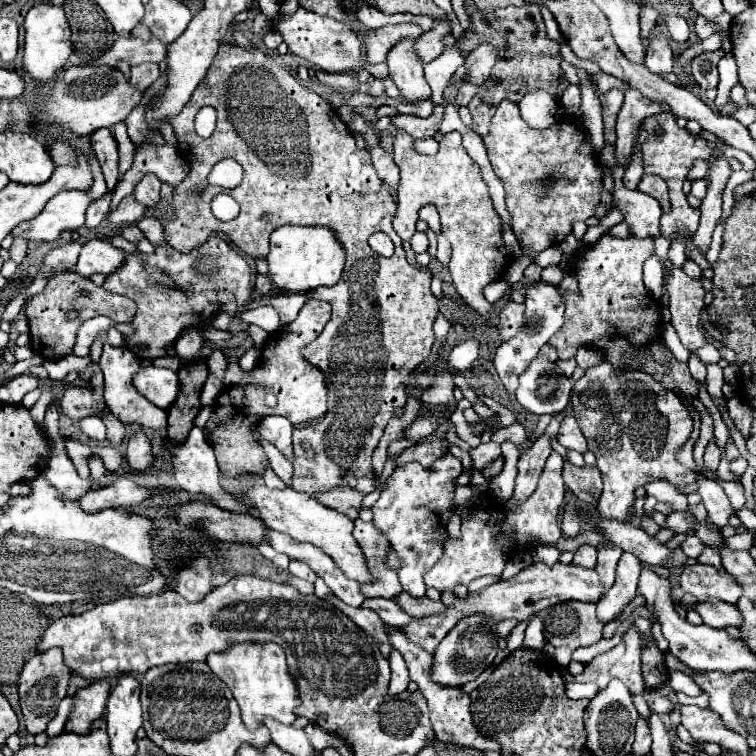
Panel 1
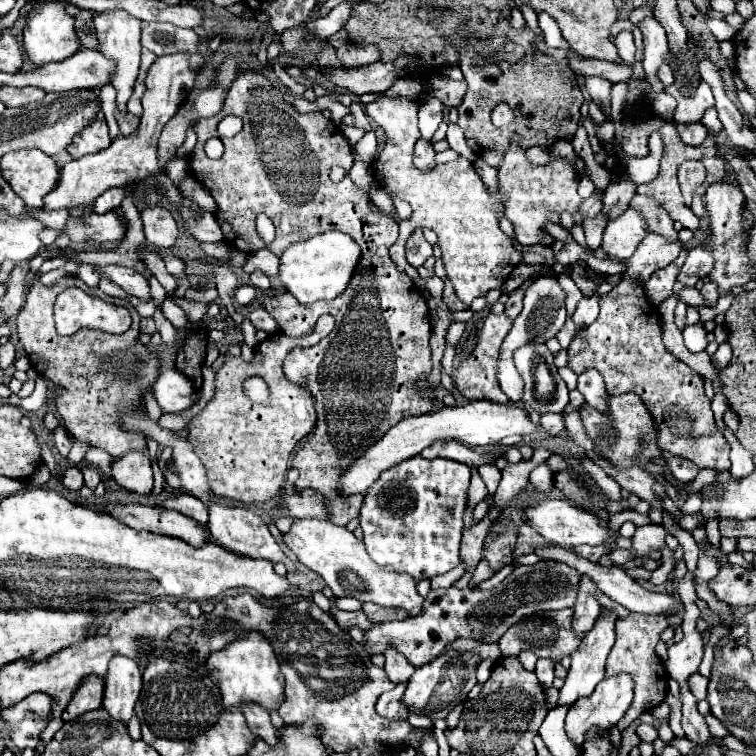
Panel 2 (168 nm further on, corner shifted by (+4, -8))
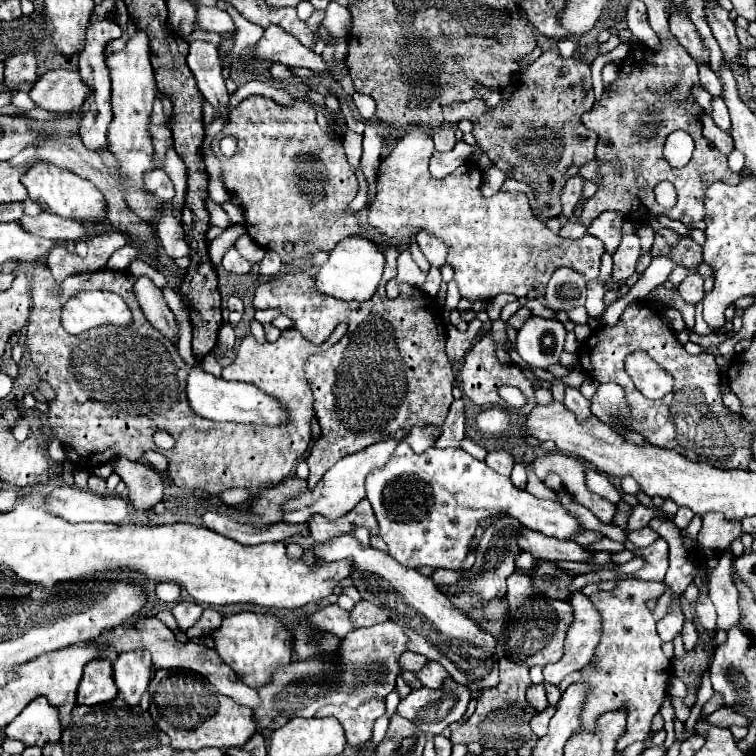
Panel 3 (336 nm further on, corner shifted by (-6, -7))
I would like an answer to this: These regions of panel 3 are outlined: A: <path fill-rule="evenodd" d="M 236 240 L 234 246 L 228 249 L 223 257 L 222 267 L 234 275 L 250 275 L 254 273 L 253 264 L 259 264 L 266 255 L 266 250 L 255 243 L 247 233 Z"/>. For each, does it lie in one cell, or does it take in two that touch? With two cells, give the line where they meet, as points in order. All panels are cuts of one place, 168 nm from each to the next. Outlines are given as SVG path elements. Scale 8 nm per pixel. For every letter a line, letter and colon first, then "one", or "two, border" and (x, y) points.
A: two, border (234, 245), (238, 252), (252, 265)

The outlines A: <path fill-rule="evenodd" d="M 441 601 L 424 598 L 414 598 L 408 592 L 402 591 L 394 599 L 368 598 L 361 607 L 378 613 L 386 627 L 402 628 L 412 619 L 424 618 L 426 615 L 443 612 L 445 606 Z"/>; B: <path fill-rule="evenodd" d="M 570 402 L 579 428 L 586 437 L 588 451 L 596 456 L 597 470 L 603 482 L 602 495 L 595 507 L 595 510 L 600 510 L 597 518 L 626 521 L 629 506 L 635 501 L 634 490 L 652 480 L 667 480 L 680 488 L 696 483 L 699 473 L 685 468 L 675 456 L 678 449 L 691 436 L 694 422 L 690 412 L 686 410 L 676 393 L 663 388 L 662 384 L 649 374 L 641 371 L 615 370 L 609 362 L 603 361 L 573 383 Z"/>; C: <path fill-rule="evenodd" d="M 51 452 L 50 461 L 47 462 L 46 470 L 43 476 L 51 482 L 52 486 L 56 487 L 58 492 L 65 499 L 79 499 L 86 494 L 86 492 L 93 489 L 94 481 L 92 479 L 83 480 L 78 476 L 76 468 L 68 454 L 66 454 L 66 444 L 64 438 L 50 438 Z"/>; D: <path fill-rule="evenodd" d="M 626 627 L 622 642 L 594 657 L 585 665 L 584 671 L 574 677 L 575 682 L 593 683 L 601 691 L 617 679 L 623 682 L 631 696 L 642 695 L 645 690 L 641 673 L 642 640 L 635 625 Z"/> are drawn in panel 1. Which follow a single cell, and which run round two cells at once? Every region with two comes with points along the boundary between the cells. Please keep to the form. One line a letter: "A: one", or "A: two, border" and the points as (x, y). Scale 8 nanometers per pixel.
A: two, border (393, 601), (403, 609), (412, 618)
B: one
C: one
D: one

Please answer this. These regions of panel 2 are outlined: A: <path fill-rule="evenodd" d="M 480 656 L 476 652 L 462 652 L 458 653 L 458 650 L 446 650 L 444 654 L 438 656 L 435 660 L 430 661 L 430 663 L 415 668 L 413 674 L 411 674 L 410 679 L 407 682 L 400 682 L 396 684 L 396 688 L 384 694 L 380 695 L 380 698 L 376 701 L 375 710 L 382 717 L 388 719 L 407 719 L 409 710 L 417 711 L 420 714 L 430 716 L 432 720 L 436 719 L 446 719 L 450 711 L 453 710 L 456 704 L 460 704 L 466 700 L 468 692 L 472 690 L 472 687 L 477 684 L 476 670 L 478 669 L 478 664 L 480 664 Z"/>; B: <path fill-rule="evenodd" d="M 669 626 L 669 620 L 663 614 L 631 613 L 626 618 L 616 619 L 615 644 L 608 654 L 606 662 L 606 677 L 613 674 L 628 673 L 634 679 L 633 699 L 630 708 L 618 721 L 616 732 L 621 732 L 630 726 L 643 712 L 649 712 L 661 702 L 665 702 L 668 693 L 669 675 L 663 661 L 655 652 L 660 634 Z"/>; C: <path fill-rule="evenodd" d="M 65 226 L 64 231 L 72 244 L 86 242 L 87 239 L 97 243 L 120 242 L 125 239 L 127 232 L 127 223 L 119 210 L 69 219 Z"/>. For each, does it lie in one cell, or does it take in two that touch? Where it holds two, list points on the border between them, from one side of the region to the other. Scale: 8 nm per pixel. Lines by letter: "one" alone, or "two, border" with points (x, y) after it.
A: two, border (407, 682), (401, 701), (409, 709)
B: one
C: one

